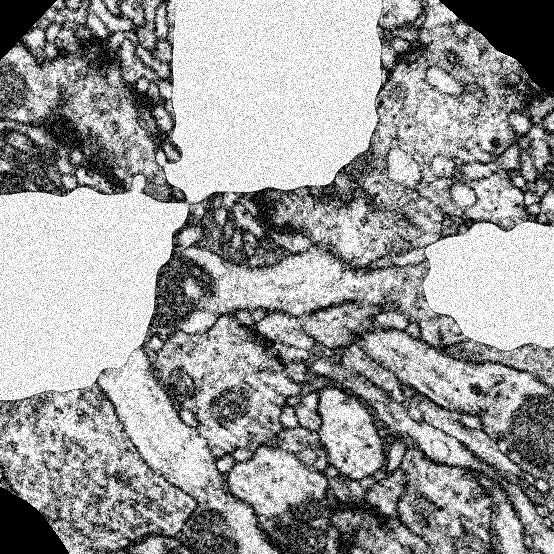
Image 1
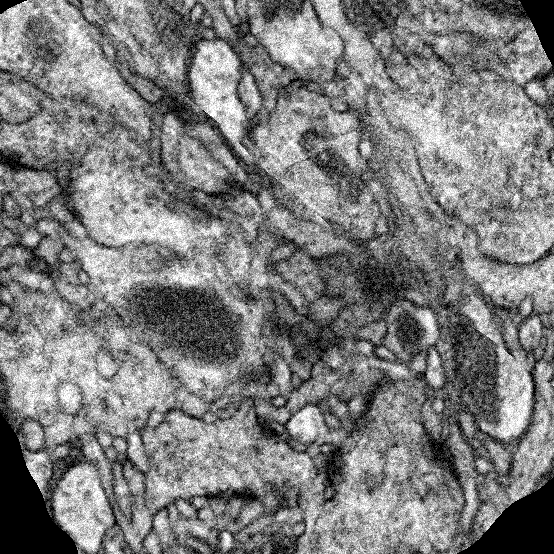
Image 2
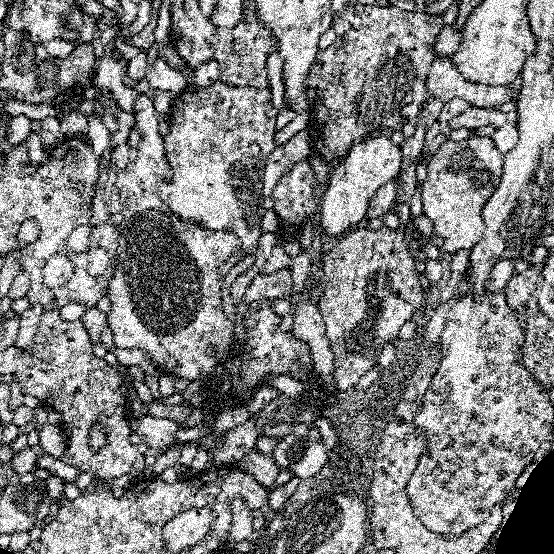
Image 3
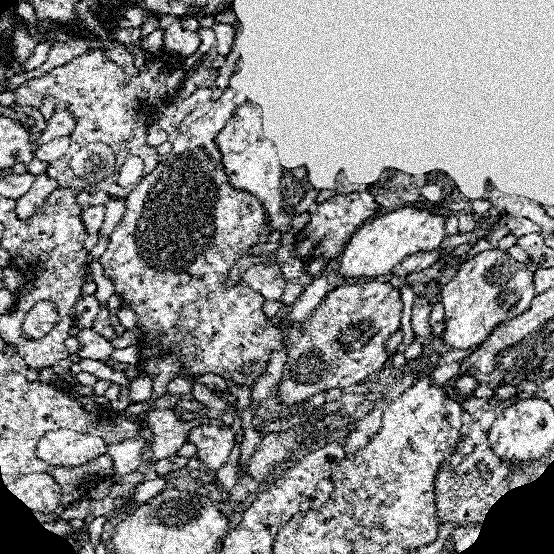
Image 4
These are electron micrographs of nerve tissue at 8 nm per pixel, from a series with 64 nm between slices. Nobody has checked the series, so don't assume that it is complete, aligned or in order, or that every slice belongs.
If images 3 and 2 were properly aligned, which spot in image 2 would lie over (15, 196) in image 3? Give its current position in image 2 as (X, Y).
(33, 384)

